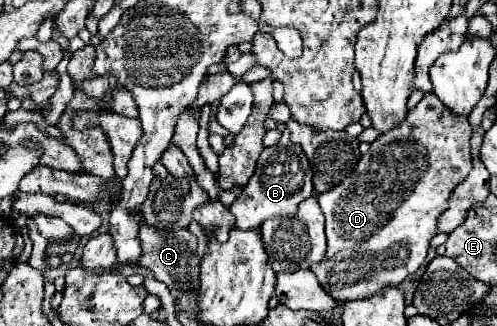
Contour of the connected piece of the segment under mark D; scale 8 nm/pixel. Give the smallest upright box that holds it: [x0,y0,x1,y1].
[310,93,472,301]

